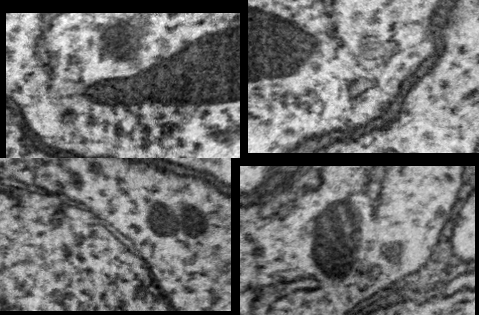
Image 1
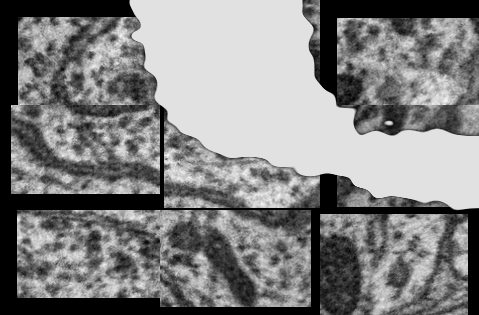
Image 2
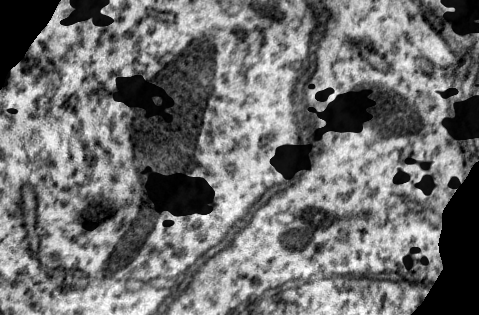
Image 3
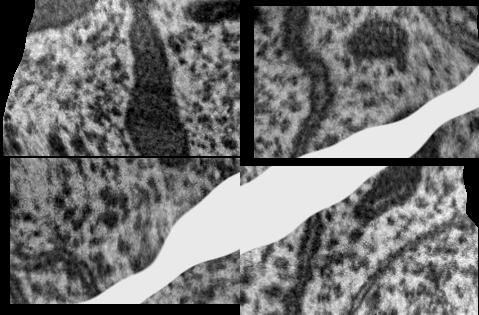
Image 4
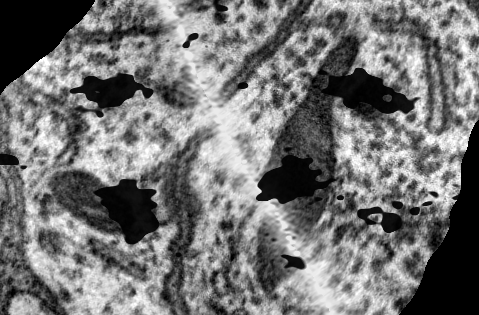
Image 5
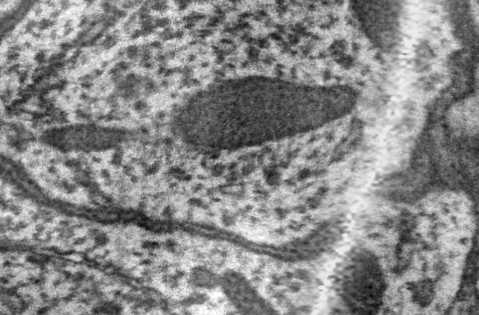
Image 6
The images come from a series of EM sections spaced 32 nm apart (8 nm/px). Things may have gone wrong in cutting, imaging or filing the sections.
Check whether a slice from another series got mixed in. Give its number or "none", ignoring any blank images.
none

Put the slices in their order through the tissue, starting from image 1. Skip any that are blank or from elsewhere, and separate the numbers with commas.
1, 5, 3, 2, 6, 4

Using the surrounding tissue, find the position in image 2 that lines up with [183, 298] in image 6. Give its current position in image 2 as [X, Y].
[167, 260]

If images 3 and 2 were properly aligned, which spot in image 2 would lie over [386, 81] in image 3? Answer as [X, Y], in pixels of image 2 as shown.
[365, 253]

